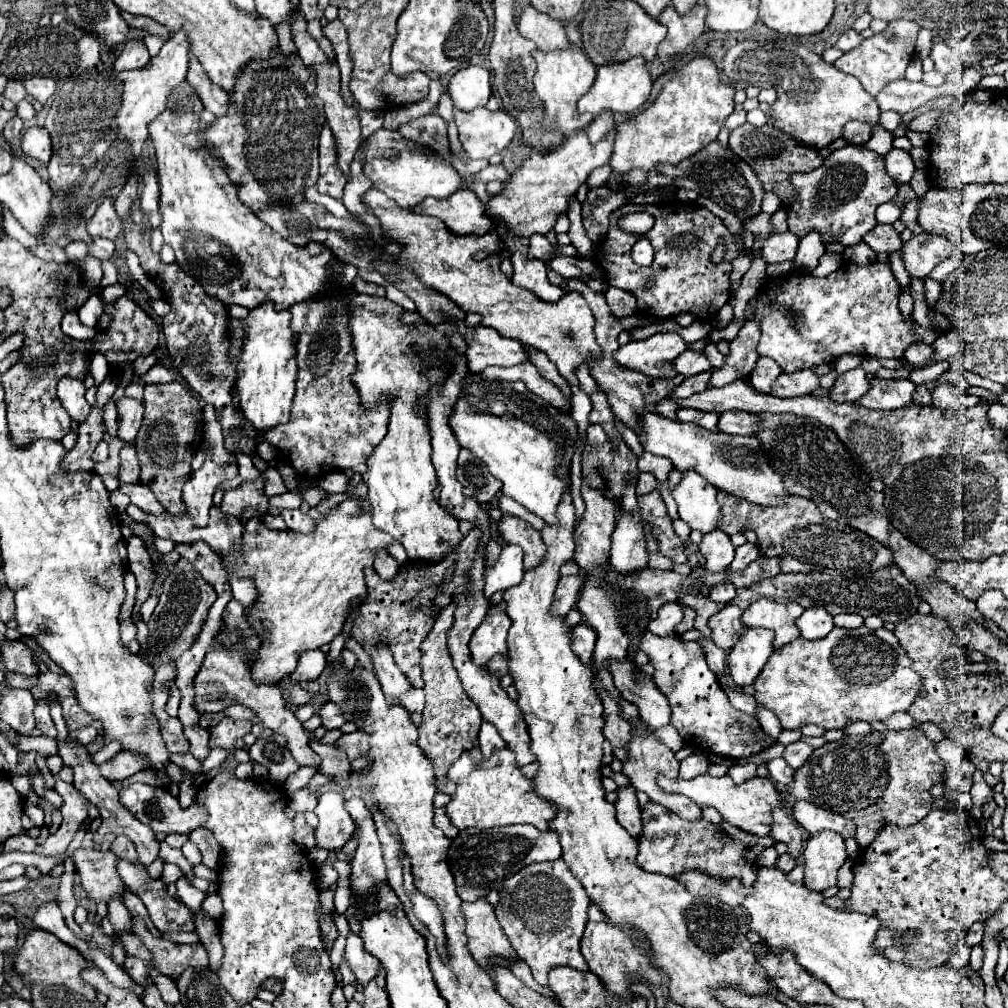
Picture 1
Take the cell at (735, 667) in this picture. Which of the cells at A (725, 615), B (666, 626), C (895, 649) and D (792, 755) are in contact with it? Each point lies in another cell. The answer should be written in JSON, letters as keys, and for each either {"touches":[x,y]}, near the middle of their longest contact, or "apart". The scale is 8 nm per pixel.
{"A":{"touches":[737,639]},"B":"apart","C":{"touches":[763,667]},"D":"apart"}

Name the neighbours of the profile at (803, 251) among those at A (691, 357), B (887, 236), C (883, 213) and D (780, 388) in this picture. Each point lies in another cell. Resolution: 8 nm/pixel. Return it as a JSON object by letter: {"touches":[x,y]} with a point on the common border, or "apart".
{"A":"apart","B":"apart","C":"apart","D":"apart"}

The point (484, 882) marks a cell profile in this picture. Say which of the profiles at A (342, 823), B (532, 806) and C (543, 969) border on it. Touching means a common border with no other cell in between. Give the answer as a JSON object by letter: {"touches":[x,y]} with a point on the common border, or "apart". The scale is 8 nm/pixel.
{"A":"apart","B":{"touches":[506,825]},"C":{"touches":[528,865]}}

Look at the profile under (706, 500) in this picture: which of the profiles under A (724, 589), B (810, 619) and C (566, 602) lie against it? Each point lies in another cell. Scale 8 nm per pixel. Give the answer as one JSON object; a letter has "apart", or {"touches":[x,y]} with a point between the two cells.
{"A":"apart","B":"apart","C":"apart"}

